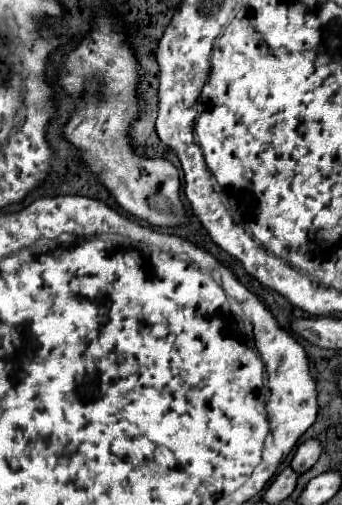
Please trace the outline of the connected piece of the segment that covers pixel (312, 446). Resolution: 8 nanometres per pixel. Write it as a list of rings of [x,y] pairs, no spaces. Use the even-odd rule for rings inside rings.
[[[307,440],[307,442],[303,442],[297,448],[297,452],[295,452],[293,460],[291,460],[291,468],[297,474],[303,474],[303,472],[307,472],[317,462],[319,456],[321,456],[321,444],[319,444],[319,440]]]

